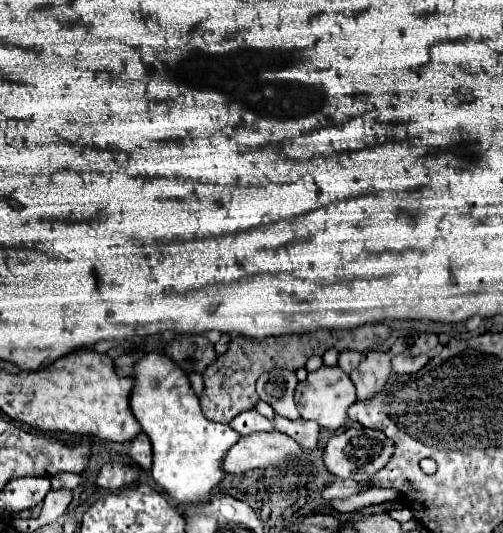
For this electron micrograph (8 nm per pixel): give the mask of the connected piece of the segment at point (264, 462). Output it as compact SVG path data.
M253 433L241 437L231 451L223 457L223 471L227 473L245 473L249 469L267 469L277 467L283 469L291 459L299 459L299 469L311 467L303 449L287 435L273 433Z

